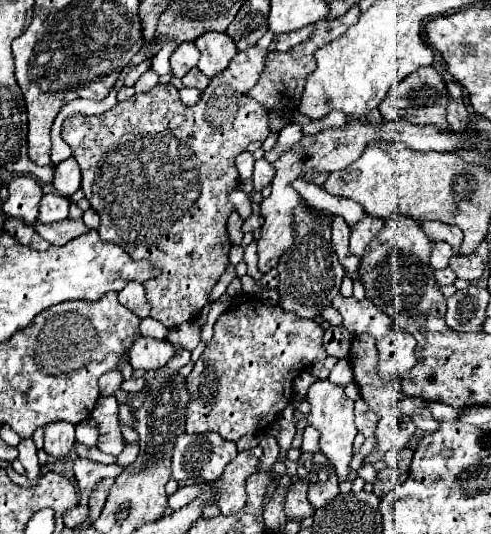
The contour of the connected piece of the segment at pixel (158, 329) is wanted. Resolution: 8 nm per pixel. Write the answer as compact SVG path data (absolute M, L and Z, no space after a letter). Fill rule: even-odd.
M151 317L141 319L139 331L141 331L143 337L153 337L153 339L165 339L167 337L167 329L161 323L157 323L155 319L151 319Z

